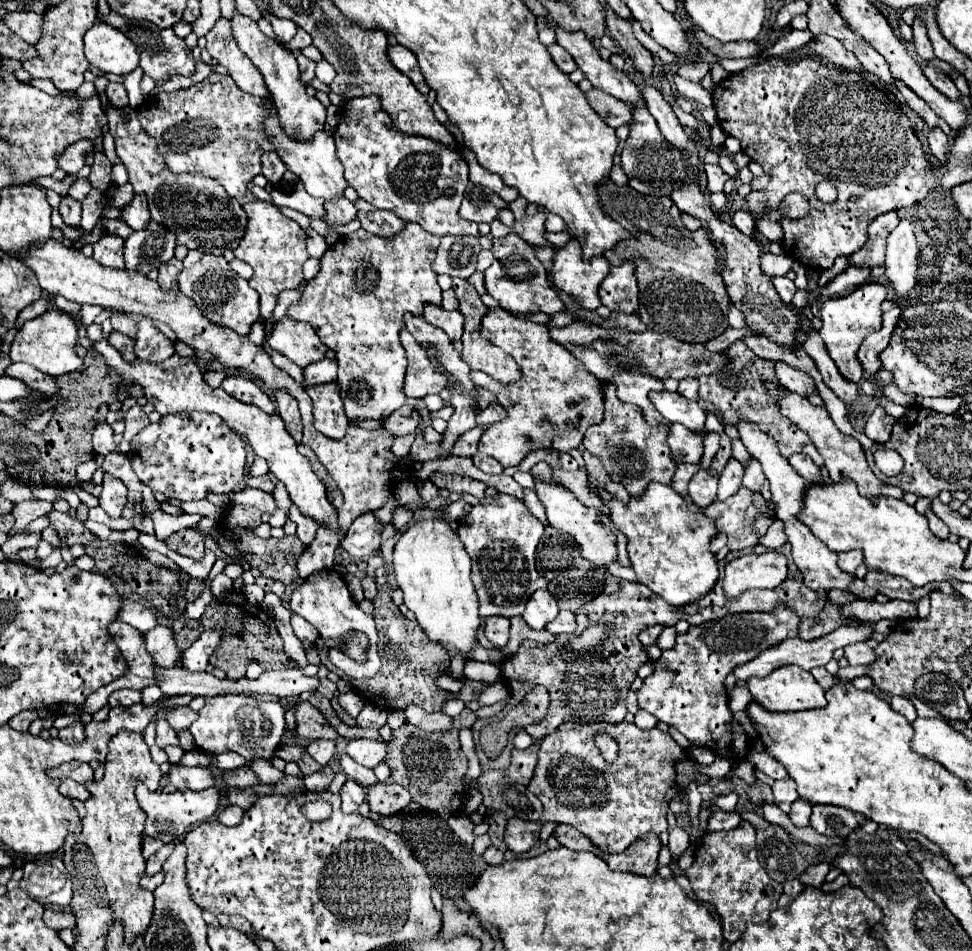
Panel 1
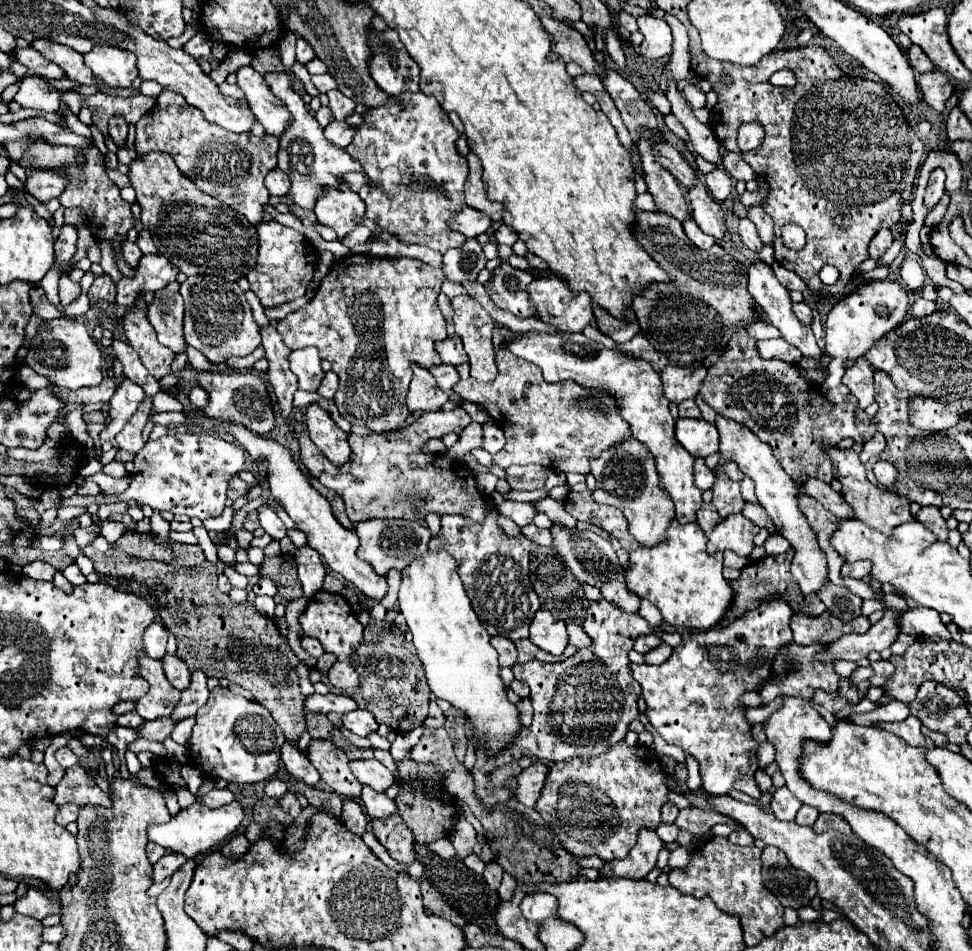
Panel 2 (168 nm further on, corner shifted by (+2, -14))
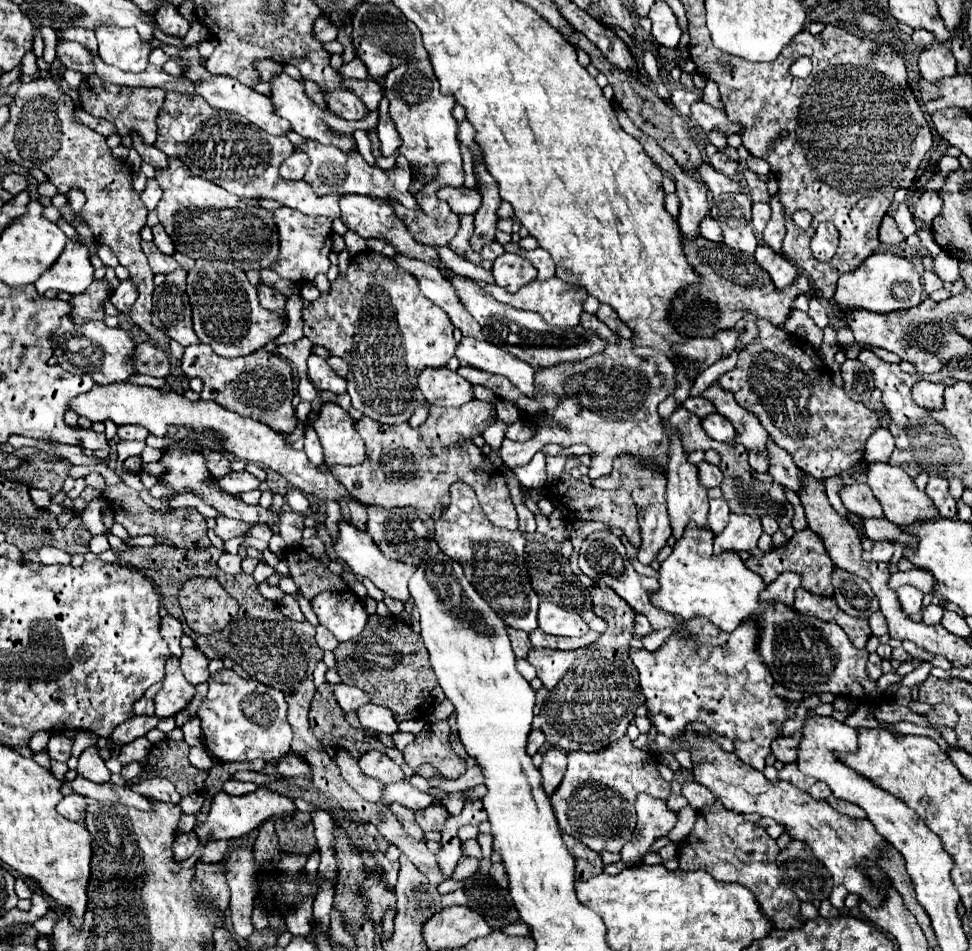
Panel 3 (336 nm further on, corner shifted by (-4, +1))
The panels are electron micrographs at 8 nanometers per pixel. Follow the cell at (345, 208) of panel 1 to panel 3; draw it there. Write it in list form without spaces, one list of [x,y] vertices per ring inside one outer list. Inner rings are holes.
[[[351,230],[344,235],[344,241],[351,257],[360,254],[360,251],[367,250],[366,240]]]

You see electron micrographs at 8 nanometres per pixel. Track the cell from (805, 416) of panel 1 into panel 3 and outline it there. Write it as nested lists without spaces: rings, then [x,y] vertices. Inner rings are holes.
[[[880,462],[868,466],[868,486],[872,488],[874,496],[880,500],[880,504],[884,508],[884,516],[898,526],[910,526],[914,522],[938,518],[938,508],[932,504],[932,500],[926,496],[926,492],[916,488],[914,480],[902,468],[896,468],[890,464],[880,464]]]

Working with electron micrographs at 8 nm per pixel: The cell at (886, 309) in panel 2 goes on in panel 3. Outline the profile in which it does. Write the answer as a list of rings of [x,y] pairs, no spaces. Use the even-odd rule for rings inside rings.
[[[874,252],[860,264],[860,268],[840,276],[834,300],[842,310],[866,308],[872,312],[888,314],[894,310],[906,310],[918,306],[922,302],[920,296],[922,296],[920,276],[908,258],[890,252]]]

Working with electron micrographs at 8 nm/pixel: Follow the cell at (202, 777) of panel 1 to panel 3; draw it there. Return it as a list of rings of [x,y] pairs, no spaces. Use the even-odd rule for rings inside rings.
[[[226,780],[224,782],[224,792],[232,794],[232,796],[244,796],[248,792],[258,790],[258,786],[254,782],[238,782],[238,780]]]

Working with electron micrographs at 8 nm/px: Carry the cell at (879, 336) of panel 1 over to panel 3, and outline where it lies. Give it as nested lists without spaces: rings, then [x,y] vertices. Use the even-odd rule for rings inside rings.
[[[846,360],[840,364],[840,376],[844,380],[844,392],[850,400],[866,402],[874,390],[872,372],[860,364],[860,360]]]

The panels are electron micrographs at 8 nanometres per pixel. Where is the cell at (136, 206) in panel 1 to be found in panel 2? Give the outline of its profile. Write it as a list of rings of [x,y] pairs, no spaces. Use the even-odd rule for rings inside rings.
[[[142,229],[140,233],[138,233],[138,247],[140,247],[140,251],[142,253],[156,253],[156,247],[154,247],[154,243],[152,243],[152,235],[150,235],[150,231],[148,229]]]

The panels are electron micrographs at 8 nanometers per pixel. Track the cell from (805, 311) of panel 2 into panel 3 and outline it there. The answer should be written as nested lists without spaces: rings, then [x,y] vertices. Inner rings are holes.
[[[812,298],[810,300],[810,310],[808,310],[808,316],[814,320],[814,324],[824,330],[828,326],[828,316],[826,316],[826,310],[824,306],[818,302],[818,298]]]

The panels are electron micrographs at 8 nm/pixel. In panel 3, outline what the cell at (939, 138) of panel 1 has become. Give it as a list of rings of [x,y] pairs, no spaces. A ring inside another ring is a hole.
[[[938,192],[922,194],[922,198],[914,206],[914,220],[920,220],[926,228],[930,228],[932,220],[938,216],[940,208],[942,208],[942,204],[940,204]]]

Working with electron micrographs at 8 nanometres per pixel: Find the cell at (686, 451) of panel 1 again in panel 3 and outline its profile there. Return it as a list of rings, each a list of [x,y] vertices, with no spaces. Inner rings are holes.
[[[702,462],[702,464],[698,464],[698,480],[704,488],[716,488],[722,482],[722,472],[718,466]]]

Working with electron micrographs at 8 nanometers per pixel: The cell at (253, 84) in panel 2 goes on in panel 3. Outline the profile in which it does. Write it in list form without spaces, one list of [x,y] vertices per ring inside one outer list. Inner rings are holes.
[[[278,74],[274,80],[272,80],[272,102],[276,104],[276,114],[280,114],[282,118],[286,118],[294,132],[298,132],[302,138],[306,140],[316,140],[320,144],[332,144],[336,148],[340,148],[344,154],[352,152],[356,148],[356,140],[354,140],[354,130],[363,129],[369,130],[370,128],[376,128],[378,123],[378,110],[369,112],[366,118],[359,121],[348,121],[336,114],[332,114],[328,108],[320,108],[318,104],[314,104],[306,92],[304,92],[304,84],[290,78],[288,74]]]

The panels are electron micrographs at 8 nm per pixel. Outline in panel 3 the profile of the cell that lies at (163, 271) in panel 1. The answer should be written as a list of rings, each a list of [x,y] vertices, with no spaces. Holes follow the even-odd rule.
[[[186,270],[170,272],[154,290],[152,324],[182,346],[200,344],[192,330],[192,314],[186,296]]]

